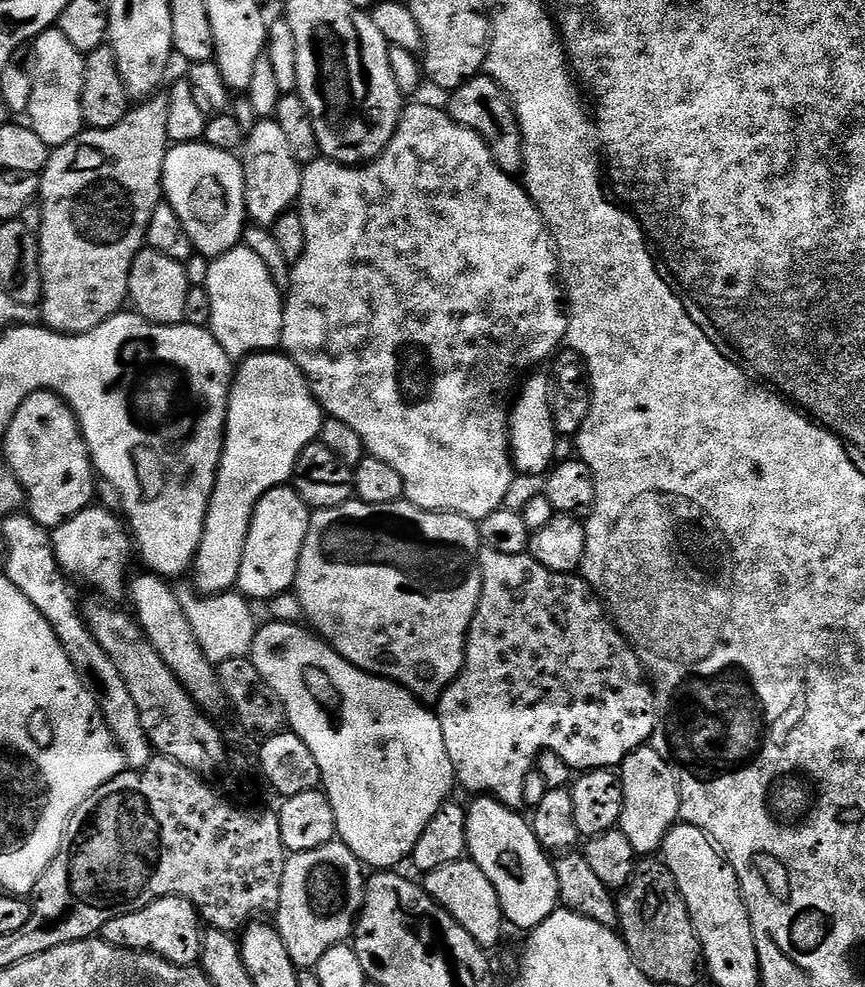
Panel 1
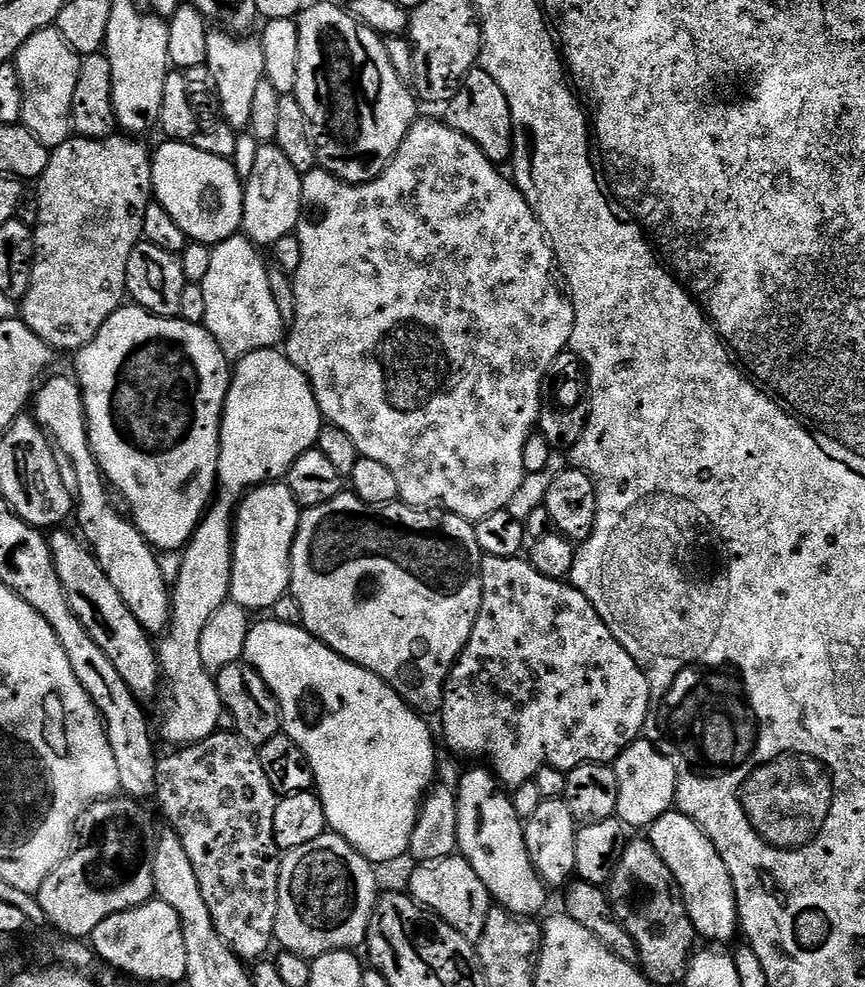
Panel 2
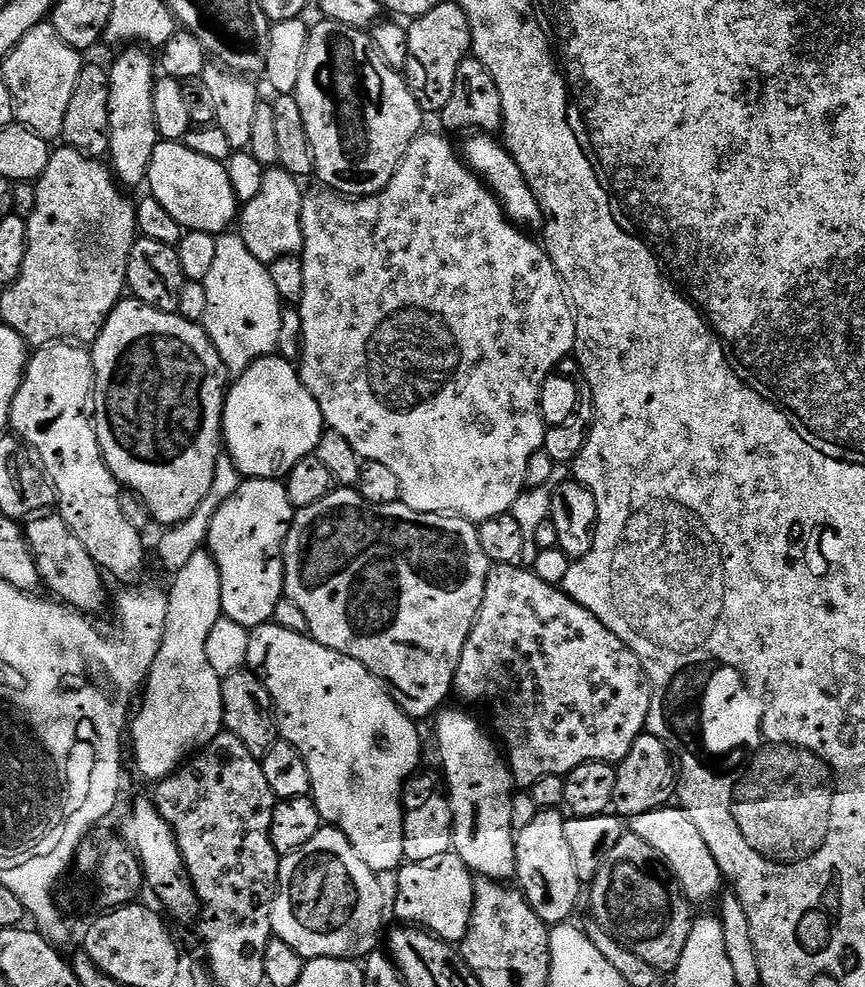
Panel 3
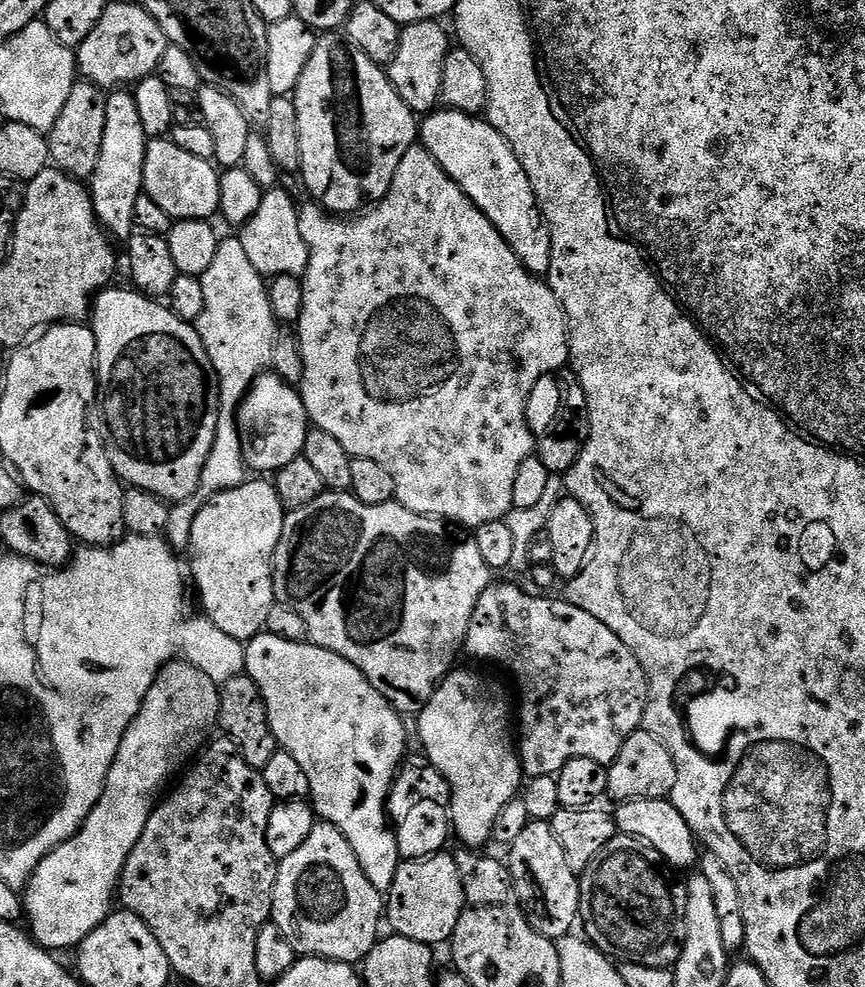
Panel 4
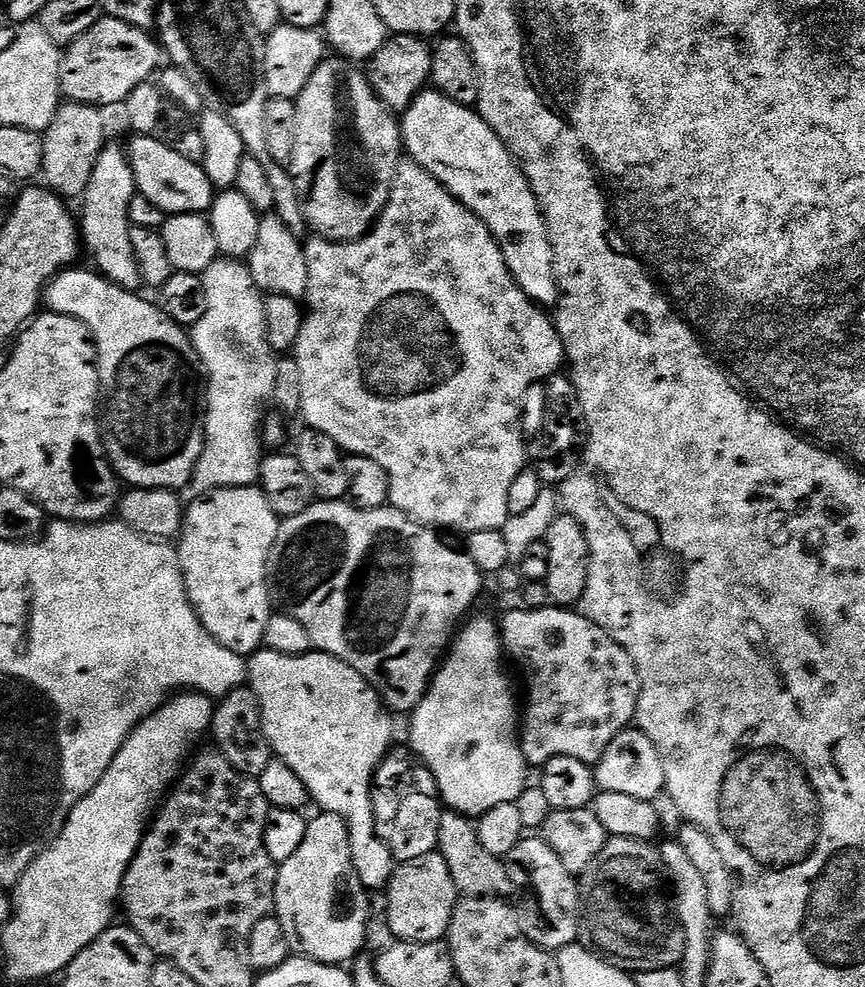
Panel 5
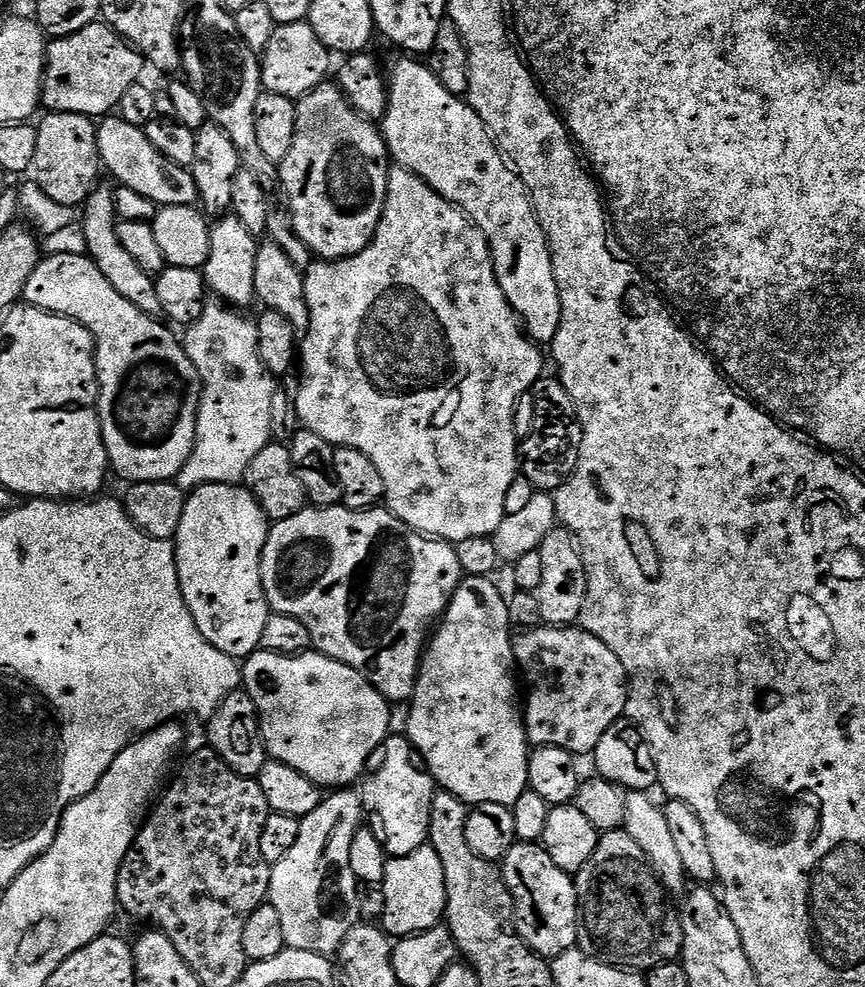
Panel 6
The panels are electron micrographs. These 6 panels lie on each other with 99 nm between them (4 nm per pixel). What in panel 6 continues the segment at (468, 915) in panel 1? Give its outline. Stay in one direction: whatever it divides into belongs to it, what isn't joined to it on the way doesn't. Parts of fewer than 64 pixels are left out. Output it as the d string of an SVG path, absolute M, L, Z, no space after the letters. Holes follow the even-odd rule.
M425 846L416 850L414 854L389 859L387 866L388 873L384 875L382 885L384 931L389 934L397 932L395 935L403 938L441 927L448 911L448 890L442 858L438 858L436 851L430 846Z

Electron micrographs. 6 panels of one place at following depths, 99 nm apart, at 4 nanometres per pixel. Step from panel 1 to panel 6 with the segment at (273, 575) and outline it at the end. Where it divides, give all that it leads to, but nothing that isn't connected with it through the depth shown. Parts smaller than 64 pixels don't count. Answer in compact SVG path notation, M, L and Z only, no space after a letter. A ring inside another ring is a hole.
M203 484L200 488L191 489L186 510L182 514L182 526L178 526L176 531L176 565L186 606L206 642L222 650L222 654L232 656L237 662L260 648L270 615L260 573L269 533L270 520L264 507L257 502L251 490L236 484Z

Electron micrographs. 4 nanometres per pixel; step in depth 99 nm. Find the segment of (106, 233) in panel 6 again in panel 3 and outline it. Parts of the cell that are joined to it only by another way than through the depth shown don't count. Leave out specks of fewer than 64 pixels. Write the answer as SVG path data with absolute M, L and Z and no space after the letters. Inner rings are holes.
M128 46L108 68L110 78L110 167L125 189L143 185L148 179L148 167L160 135L154 122L154 86L157 65L140 46ZM145 52L145 53L144 53ZM128 187L128 188L127 188Z

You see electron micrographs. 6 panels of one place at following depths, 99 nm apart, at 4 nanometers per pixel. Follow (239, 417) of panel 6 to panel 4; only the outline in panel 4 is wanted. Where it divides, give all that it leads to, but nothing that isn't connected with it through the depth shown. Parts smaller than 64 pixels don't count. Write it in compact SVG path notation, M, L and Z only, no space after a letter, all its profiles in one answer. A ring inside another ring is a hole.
M238 238L221 239L218 254L214 254L210 270L204 272L200 281L206 294L206 306L194 327L202 338L202 346L206 346L206 354L210 354L210 362L220 383L220 417L210 458L206 458L206 466L202 466L198 490L190 498L171 505L170 523L166 525L164 536L177 554L187 553L192 547L194 518L198 510L202 510L202 506L210 502L210 498L245 483L249 475L246 440L240 431L238 413L255 380L272 368L278 331L278 321L270 310L265 277L258 270L254 270Z

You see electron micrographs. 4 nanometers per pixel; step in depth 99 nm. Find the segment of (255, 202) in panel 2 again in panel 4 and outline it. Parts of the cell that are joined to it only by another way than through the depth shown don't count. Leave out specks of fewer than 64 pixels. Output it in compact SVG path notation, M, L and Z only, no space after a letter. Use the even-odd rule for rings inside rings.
M283 187L269 188L262 198L262 206L254 218L245 223L238 232L238 239L242 242L246 255L265 278L290 274L291 276L303 277L308 269L308 247L302 242L302 230L298 230L298 218L300 208L292 201L288 192L283 192Z

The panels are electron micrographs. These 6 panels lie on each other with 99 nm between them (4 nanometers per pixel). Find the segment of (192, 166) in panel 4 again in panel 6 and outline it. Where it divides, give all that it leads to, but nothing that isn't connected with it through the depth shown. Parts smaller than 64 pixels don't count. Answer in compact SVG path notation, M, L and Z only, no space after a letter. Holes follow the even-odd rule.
M127 118L112 119L105 119L98 128L100 159L107 175L109 172L117 180L118 185L150 198L158 206L195 205L200 195L200 188L196 185L196 176L189 169L178 166L160 153L151 135L145 129L143 132L140 129L143 127L139 123Z

